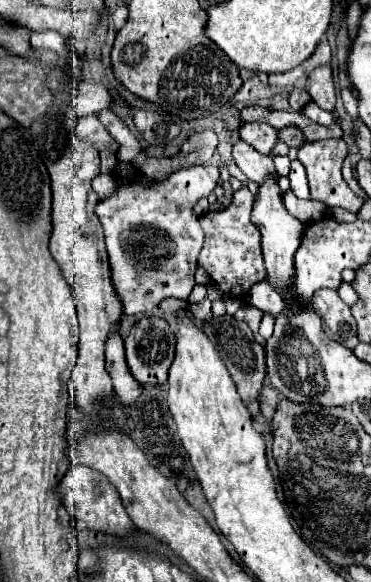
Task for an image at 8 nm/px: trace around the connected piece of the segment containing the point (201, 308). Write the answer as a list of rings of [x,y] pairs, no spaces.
[[[204,298],[202,302],[198,302],[198,304],[194,304],[192,306],[192,314],[194,314],[194,318],[196,320],[210,320],[210,316],[212,316],[212,302],[208,300],[208,298]]]

